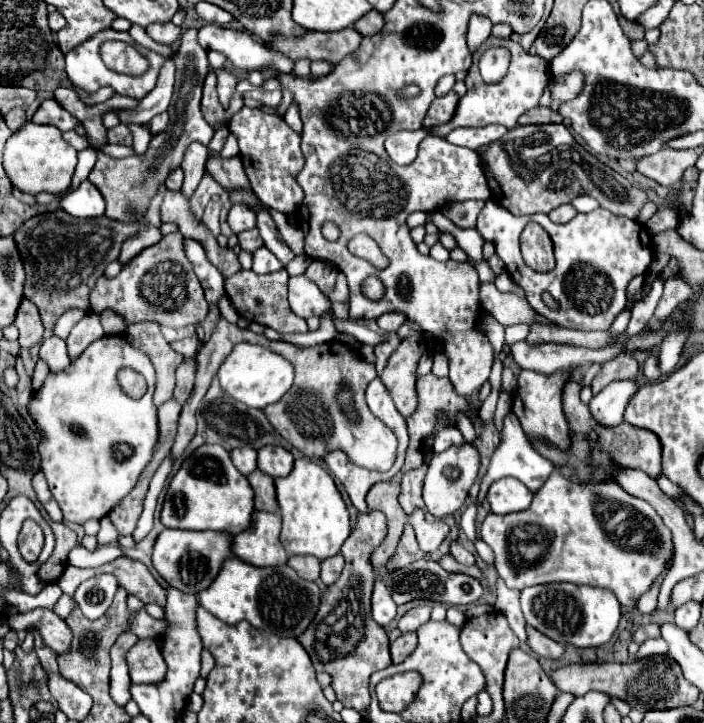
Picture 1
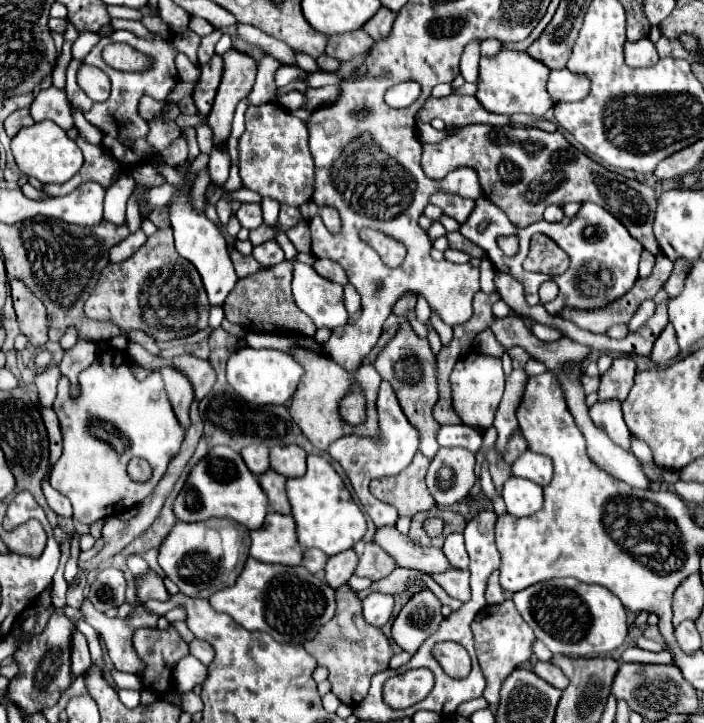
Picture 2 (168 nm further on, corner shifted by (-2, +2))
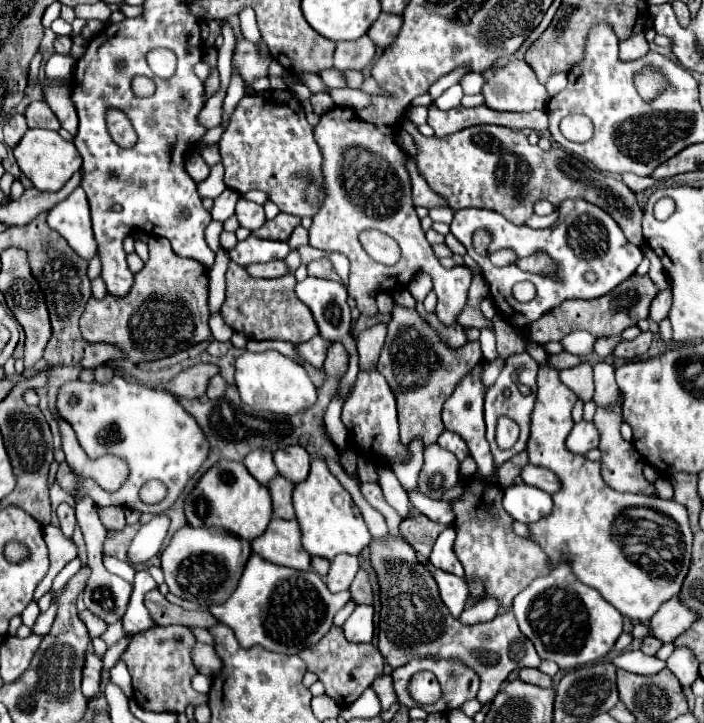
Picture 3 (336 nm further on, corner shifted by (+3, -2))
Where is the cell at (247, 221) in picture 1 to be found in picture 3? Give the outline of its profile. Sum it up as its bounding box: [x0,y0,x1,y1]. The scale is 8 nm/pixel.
[235,197,265,231]

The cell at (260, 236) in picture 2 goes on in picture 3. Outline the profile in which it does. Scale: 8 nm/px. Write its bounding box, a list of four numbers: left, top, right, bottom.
[253,213,301,241]

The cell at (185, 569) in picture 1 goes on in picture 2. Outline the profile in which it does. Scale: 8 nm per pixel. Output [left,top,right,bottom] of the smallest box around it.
[158,521,248,599]

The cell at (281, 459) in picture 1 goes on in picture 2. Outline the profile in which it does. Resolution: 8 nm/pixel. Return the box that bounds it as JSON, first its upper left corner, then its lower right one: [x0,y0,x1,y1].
[270,445,306,477]

